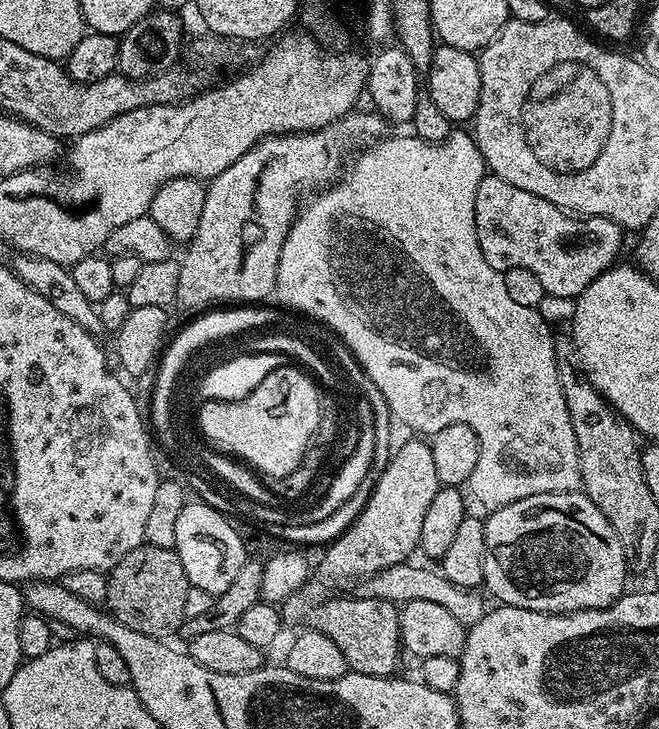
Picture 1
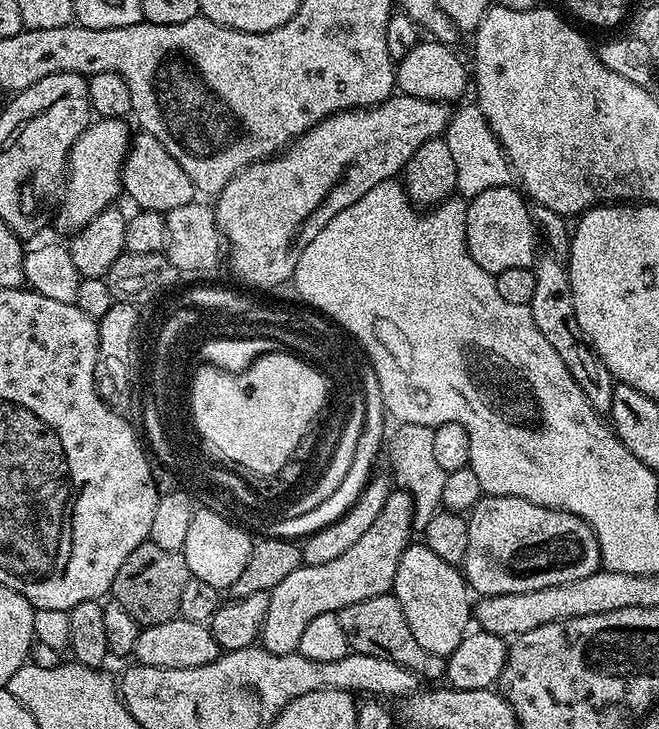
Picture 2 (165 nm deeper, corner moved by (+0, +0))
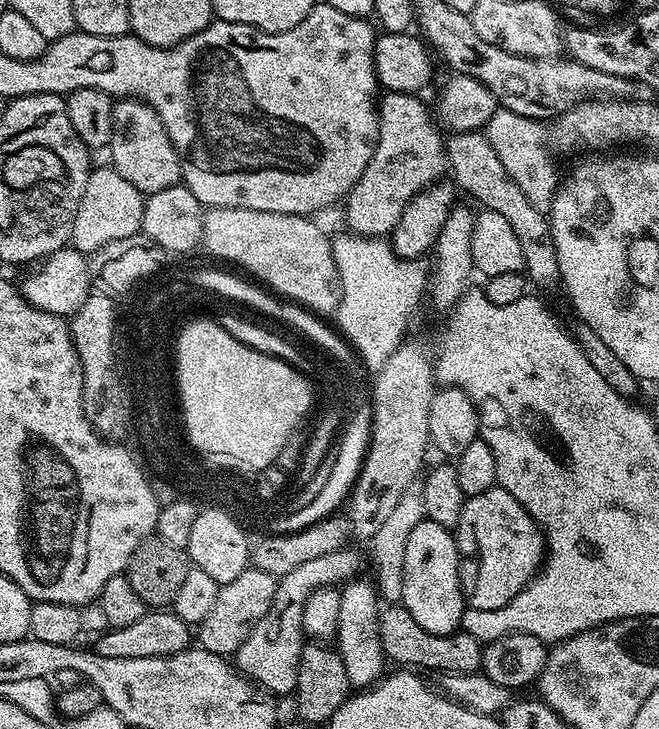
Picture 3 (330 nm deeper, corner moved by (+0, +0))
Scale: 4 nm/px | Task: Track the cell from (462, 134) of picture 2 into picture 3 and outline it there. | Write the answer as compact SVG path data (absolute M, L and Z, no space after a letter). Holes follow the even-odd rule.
M497 107L494 115L485 127L485 135L492 145L495 153L515 185L526 194L531 205L540 213L551 213L553 198L559 188L560 174L556 168L546 146L550 134L546 132L547 125L543 121L527 119L524 115L514 114L513 111ZM532 146L534 146L534 160L532 160Z

